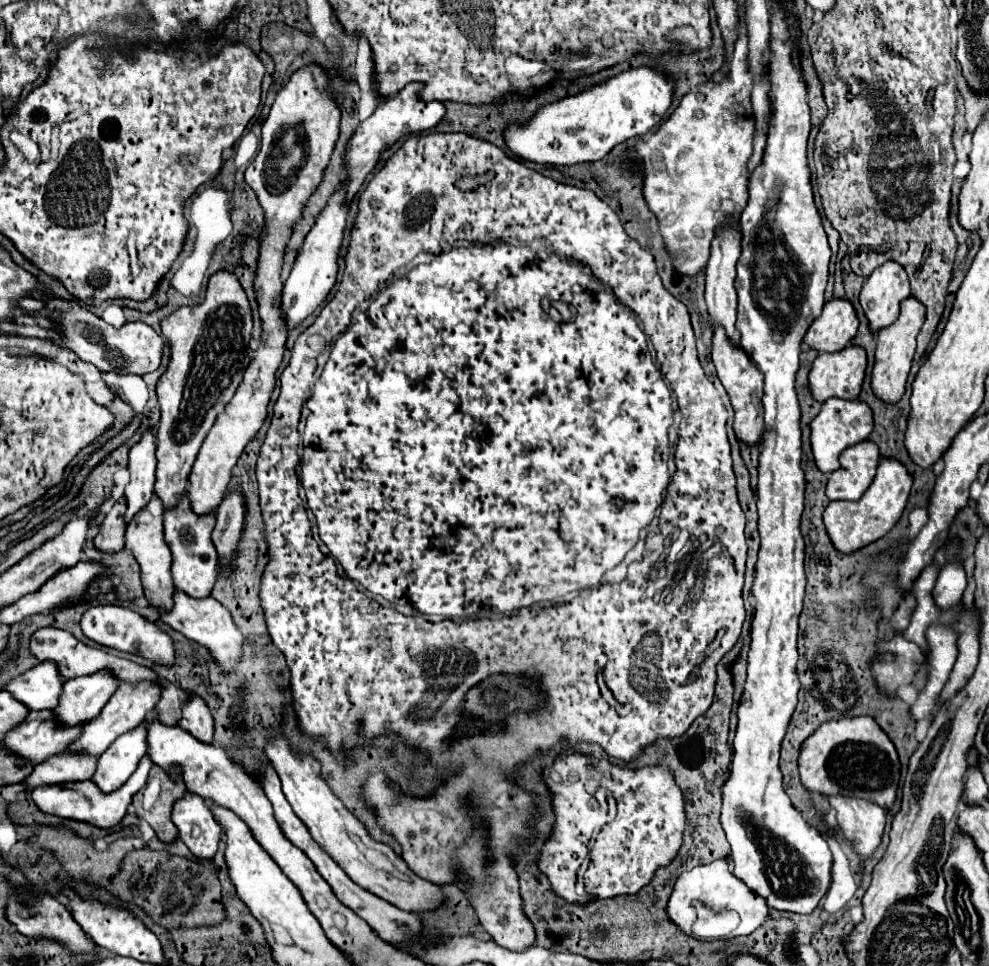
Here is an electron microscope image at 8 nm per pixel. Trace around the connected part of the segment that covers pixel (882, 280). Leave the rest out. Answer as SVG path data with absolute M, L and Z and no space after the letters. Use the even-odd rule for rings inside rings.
M885 262L863 284L859 302L871 332L891 326L899 316L899 304L909 296L907 272L897 262Z

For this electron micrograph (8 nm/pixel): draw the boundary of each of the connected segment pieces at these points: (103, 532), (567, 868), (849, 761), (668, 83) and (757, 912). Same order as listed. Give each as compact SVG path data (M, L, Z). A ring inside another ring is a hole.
M121 498L99 524L99 534L93 538L93 544L97 550L105 554L115 554L123 550L125 546L123 514L125 514L125 498Z
M565 750L557 756L555 764L543 768L543 782L551 792L551 808L555 826L551 838L545 840L537 856L537 866L549 878L553 894L561 896L569 904L585 904L589 900L605 900L621 894L637 894L649 884L657 868L669 864L683 840L685 830L685 798L675 782L669 766L655 764L637 770L619 768L615 764L595 764L589 768L589 760L581 752ZM589 856L589 866L583 876L583 888L577 888L581 860Z
M869 716L829 720L817 728L803 744L799 754L799 774L805 788L819 794L859 796L891 808L899 784L899 758L889 736Z
M635 68L611 78L607 84L543 106L529 124L509 126L505 130L505 142L513 154L537 164L569 166L579 162L595 162L627 138L645 134L657 126L671 106L673 86L675 82L671 78L653 68ZM551 130L555 140L561 138L561 162L545 162L545 134L551 134Z
M725 858L721 860L715 860L707 866L697 866L689 872L683 872L679 876L679 880L675 882L675 888L673 888L673 894L667 902L667 918L679 926L681 932L685 932L687 936L691 936L691 926L695 922L695 908L693 904L695 902L701 902L705 904L713 914L721 914L721 912L737 912L741 916L741 924L737 926L735 930L735 936L747 936L751 932L755 932L763 920L767 918L767 904L765 900L761 900L761 896L753 894L739 878L735 878L731 872L729 872L729 864Z

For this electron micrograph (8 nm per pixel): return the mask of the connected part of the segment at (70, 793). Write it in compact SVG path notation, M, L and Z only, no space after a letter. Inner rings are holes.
M143 756L143 760L139 762L139 768L135 770L135 774L133 774L119 790L115 790L115 792L111 792L111 794L103 794L91 780L85 780L85 782L77 782L77 784L41 786L41 788L35 788L33 794L31 794L31 798L33 798L33 802L37 804L37 808L41 808L41 812L55 814L55 816L61 816L61 818L67 818L67 820L87 822L87 824L91 824L91 826L109 830L109 828L121 824L121 820L125 818L127 806L131 804L133 796L145 786L147 774L149 774L151 766L153 766L153 762L149 760L149 756Z

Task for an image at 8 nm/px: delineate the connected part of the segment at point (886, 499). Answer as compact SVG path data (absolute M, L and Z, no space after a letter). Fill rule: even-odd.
M893 458L881 460L873 484L867 488L867 492L857 500L857 502L829 502L825 508L825 528L831 538L831 544L835 550L843 554L851 554L879 538L883 538L901 518L901 512L907 504L907 496L911 490L913 478L907 474L905 466Z

